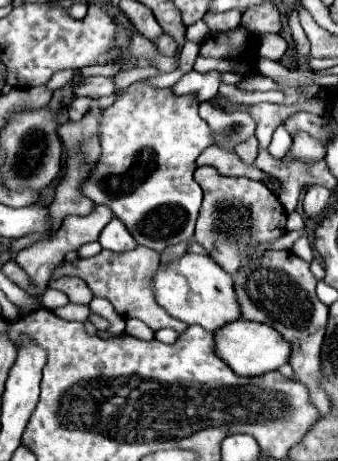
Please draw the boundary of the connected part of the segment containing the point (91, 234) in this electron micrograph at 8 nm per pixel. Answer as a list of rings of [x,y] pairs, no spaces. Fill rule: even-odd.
[[[95,204],[93,212],[89,216],[67,216],[61,224],[61,228],[57,230],[57,234],[51,238],[51,240],[41,240],[41,242],[35,242],[33,246],[21,250],[17,254],[17,264],[31,276],[31,280],[39,286],[39,288],[47,288],[47,282],[51,280],[55,268],[63,262],[65,254],[71,252],[71,250],[77,250],[79,246],[87,244],[87,242],[95,242],[101,234],[101,230],[111,222],[113,218],[113,212],[109,212],[109,208],[101,206],[101,204]]]

